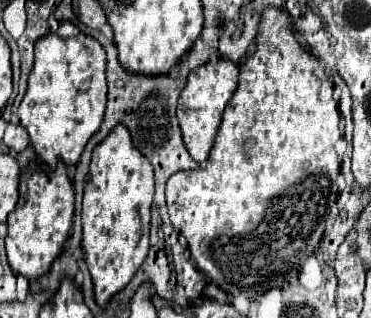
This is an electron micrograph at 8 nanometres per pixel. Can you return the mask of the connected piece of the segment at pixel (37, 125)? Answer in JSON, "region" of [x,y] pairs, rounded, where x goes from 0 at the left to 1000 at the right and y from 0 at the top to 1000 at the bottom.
{"region":[[[170,66],[154,97],[100,123],[73,292],[46,355],[111,506],[132,525],[148,525],[159,500],[202,519],[235,443],[272,399],[283,324],[283,160],[261,123],[218,104],[191,66]]]}

